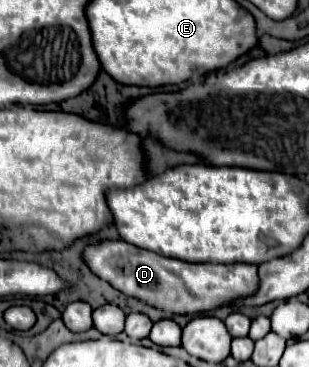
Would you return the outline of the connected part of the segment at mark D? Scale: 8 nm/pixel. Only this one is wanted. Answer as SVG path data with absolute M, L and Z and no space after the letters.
M121 239L89 243L81 259L97 277L111 283L117 291L171 313L201 313L227 305L237 297L251 295L259 283L257 265L251 263L187 263L139 249Z

